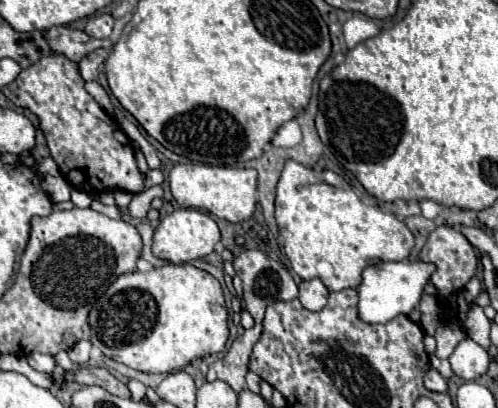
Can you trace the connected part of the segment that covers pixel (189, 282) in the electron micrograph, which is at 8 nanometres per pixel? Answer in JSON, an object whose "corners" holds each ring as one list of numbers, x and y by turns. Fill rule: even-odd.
{"corners":[[140,256,136,270,132,274,122,274,94,304,90,312,90,342,100,348,104,356,140,372,162,374,164,380,172,372,185,372,185,366,194,359,225,349,228,310,220,282,212,274,190,263,174,264,164,260,162,266,154,266,146,265,146,261]]}

